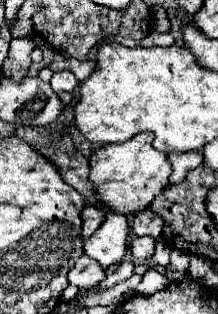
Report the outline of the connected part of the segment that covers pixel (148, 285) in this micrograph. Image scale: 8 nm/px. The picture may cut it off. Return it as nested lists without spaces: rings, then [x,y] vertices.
[[[149,270],[149,272],[143,274],[143,280],[135,288],[135,292],[139,292],[139,294],[153,294],[153,292],[163,290],[165,286],[169,286],[169,280],[159,270]]]

